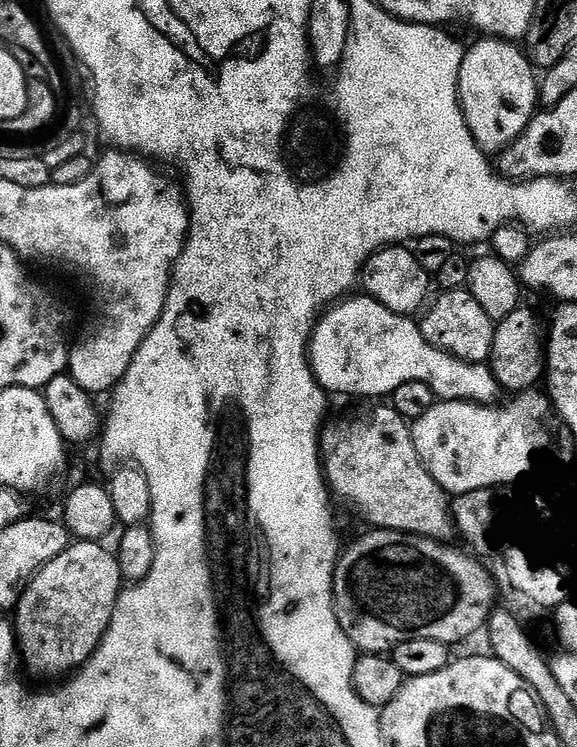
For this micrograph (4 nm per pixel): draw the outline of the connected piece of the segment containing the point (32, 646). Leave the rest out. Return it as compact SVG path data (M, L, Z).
M72 542L69 543L68 548L62 553L58 554L58 558L54 558L50 563L43 568L38 575L36 575L30 582L30 586L20 598L19 604L14 609L14 627L16 630L16 638L18 641L18 652L22 657L23 663L32 672L37 672L40 676L60 676L56 678L64 678L69 674L81 668L88 659L96 653L96 648L100 645L105 634L108 632L108 627L112 621L112 615L116 609L116 603L120 601L120 593L122 591L122 577L120 575L120 561L115 555L112 556L104 549L105 545L100 542Z

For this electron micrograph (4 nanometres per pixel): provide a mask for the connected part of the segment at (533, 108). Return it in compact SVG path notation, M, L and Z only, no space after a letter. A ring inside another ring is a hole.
M480 38L464 53L460 71L460 108L476 145L485 154L503 153L526 130L538 111L538 76L534 65L515 43Z

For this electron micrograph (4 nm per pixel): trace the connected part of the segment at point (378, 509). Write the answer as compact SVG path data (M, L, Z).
M391 406L376 408L369 416L357 420L340 420L323 429L320 440L322 467L328 491L337 501L341 500L352 512L357 512L373 529L385 532L407 532L409 536L425 536L427 540L451 541L454 536L454 517L449 493L426 470L414 446L412 424Z

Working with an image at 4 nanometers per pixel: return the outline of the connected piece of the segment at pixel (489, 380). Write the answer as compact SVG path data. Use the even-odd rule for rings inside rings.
M359 295L329 307L310 337L310 367L325 392L388 398L406 382L426 382L440 400L472 400L476 404L495 401L496 375L487 363L471 364L435 348L426 342L412 316L400 316L371 296Z

